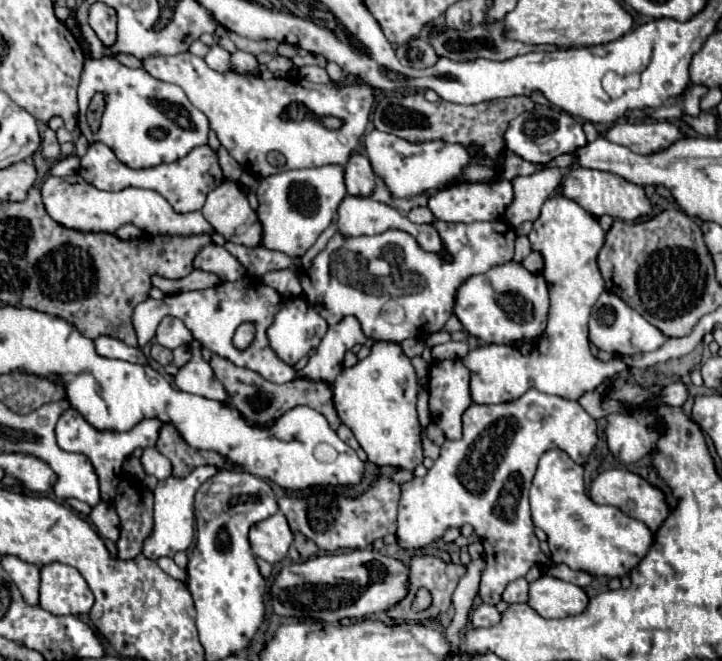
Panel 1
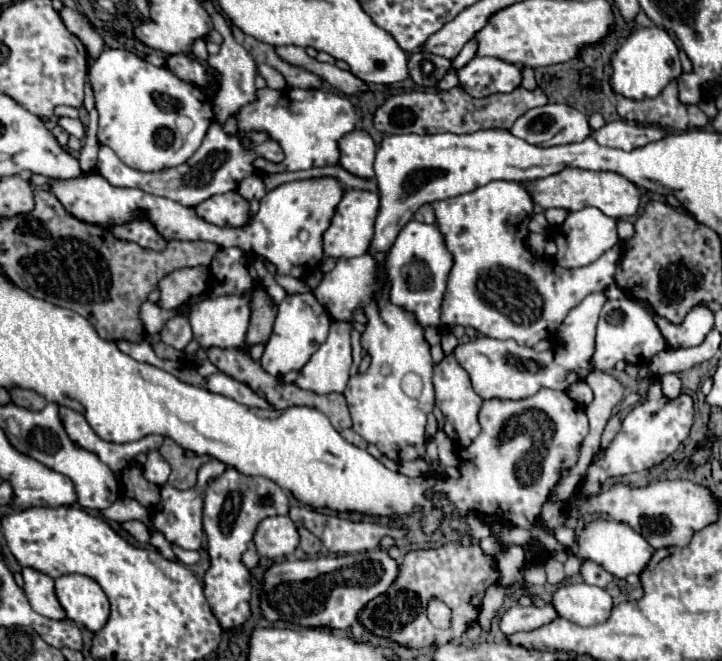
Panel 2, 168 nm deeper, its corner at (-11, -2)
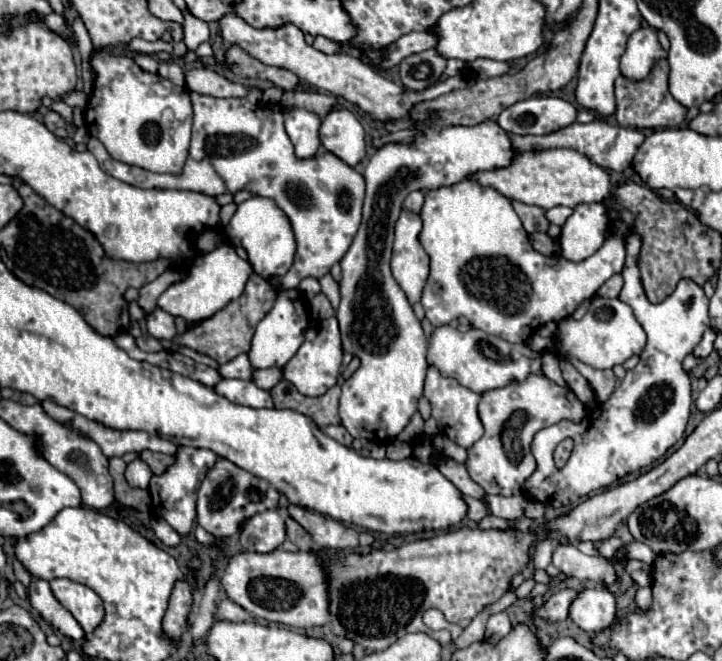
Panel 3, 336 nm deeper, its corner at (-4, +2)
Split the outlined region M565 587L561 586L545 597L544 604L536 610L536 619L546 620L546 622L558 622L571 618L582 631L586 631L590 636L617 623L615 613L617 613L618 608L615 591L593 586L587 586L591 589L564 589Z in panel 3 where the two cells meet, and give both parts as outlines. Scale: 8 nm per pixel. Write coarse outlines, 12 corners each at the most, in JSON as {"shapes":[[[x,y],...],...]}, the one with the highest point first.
{"shapes":[[[561,586],[545,597],[536,619],[558,622],[569,618],[579,589]],[[587,586],[569,618],[592,636],[617,623],[616,593]]]}

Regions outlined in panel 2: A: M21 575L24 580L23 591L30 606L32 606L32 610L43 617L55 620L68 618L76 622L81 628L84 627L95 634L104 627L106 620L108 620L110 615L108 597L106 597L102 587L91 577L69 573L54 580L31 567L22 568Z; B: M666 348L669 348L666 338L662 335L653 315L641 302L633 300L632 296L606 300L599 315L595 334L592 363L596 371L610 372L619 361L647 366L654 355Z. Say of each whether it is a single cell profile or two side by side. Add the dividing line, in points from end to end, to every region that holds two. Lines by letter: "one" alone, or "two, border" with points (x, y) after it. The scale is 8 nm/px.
A: two, border (55, 580), (55, 596), (66, 617)
B: one

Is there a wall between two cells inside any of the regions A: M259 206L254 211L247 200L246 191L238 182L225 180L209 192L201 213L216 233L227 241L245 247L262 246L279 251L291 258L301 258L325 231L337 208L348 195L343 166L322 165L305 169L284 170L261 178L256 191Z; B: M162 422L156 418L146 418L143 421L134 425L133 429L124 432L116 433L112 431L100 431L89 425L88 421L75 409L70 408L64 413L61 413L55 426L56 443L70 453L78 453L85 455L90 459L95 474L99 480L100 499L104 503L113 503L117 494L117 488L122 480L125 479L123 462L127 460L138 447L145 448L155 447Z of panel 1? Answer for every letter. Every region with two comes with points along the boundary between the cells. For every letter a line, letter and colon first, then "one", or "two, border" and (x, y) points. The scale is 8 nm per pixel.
A: two, border (256, 211), (256, 217), (261, 227), (261, 245)
B: one

